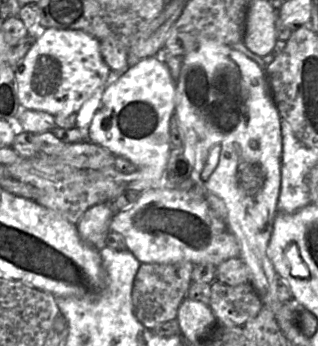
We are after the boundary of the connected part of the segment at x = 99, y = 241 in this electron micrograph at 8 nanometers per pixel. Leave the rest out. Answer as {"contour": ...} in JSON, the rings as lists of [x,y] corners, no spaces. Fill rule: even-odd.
{"contour":[[[100,203],[89,208],[77,223],[81,239],[97,250],[105,247],[109,224],[115,211],[110,203]]]}

